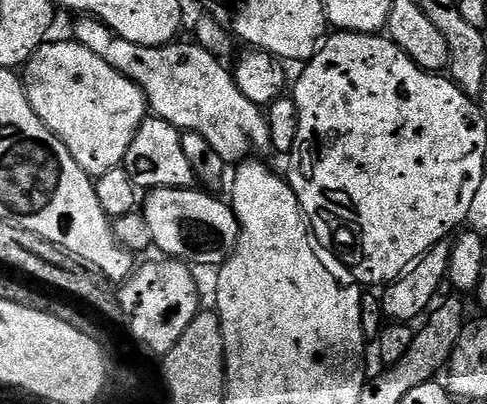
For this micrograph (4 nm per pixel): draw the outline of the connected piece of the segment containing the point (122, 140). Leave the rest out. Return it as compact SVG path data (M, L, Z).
M51 40L40 46L36 54L28 60L21 77L27 88L29 104L33 104L33 112L37 112L44 124L59 137L61 144L69 148L73 160L83 171L96 179L105 172L122 167L125 152L129 152L137 128L149 114L147 97L141 87L109 68L109 64L101 60L101 56L93 56L89 48L74 40Z

